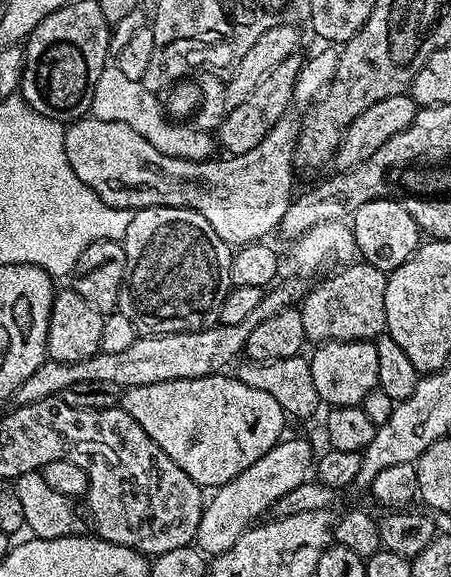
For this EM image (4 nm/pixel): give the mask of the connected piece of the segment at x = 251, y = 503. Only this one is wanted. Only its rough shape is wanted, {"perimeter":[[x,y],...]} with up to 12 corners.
{"perimeter":[[306,438],[277,441],[213,492],[195,544],[230,551],[245,529],[307,482]]}

